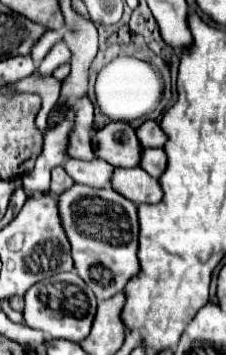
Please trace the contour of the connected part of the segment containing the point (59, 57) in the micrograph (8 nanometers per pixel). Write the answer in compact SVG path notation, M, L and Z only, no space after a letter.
M59 43L59 45L55 45L55 47L49 51L49 55L41 61L41 65L37 67L37 71L39 71L43 77L47 77L47 75L51 75L57 67L61 67L63 63L69 63L69 47L67 47L65 43Z

